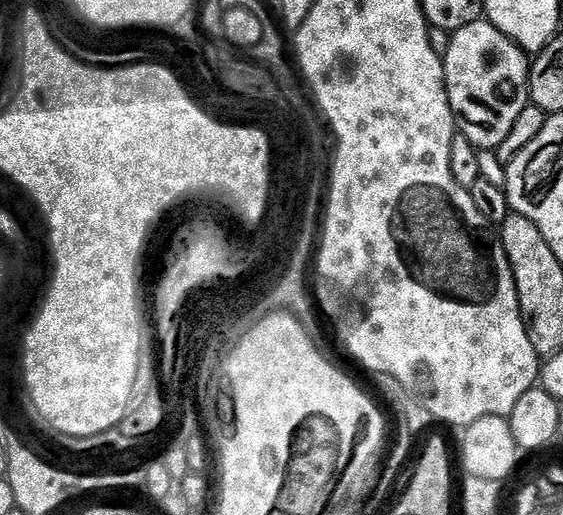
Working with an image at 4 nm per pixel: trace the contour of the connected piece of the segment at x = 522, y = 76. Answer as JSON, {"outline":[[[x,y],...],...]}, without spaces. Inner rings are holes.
{"outline":[[[481,19],[451,34],[449,50],[443,55],[442,60],[448,102],[452,108],[452,115],[456,119],[457,130],[462,135],[466,135],[466,139],[470,139],[470,143],[476,146],[477,150],[495,151],[502,143],[502,139],[510,135],[518,115],[522,115],[522,111],[530,103],[528,95],[529,58],[520,46],[515,45],[502,31],[498,31],[498,27],[494,27],[491,21]]]}

